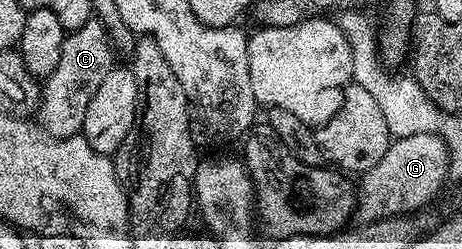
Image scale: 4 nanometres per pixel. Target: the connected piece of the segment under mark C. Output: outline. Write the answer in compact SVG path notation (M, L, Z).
M93 17L77 31L64 36L62 57L54 73L43 80L38 108L38 126L49 139L75 139L84 130L86 109L90 109L90 97L98 93L98 85L114 69L114 52L108 39L108 30Z

